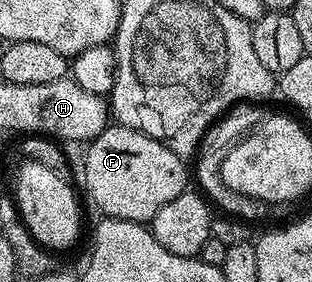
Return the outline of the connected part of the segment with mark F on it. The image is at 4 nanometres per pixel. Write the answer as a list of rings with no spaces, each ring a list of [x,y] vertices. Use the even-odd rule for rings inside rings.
[[[117,124],[107,125],[85,150],[86,190],[107,218],[149,223],[168,200],[176,200],[176,196],[188,189],[184,159],[138,130]]]

